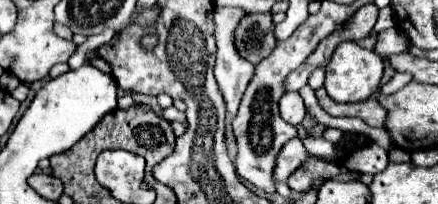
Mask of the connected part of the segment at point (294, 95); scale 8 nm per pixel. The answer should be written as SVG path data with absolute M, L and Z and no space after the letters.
M285 92L279 100L279 110L281 110L281 118L293 126L301 124L303 118L307 116L307 108L299 92Z

